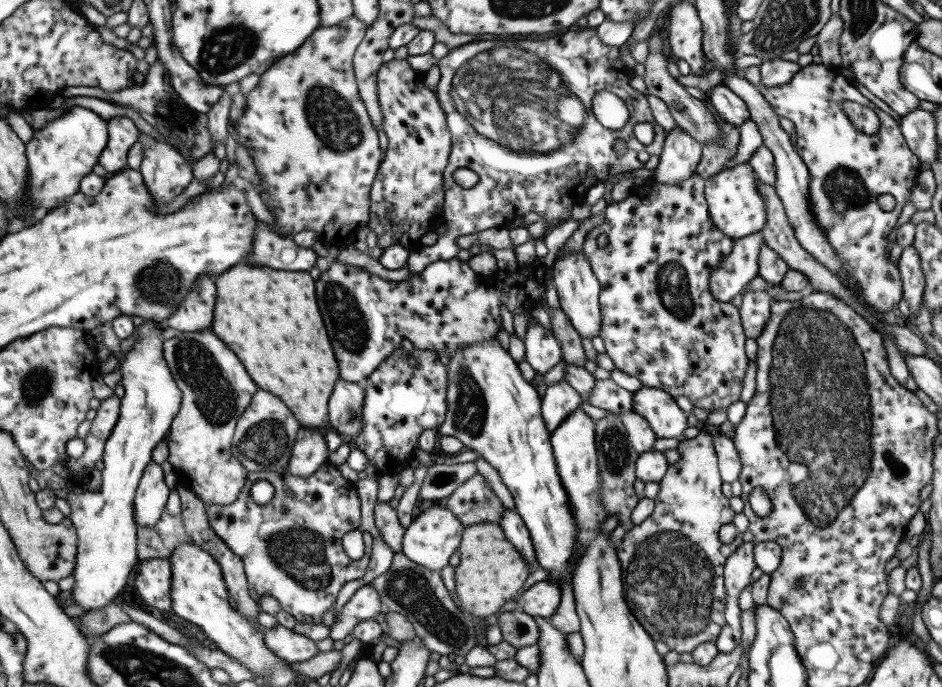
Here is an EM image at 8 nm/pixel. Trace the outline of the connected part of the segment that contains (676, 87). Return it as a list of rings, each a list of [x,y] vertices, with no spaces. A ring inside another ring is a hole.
[[[652,32],[647,41],[649,54],[645,61],[645,74],[643,75],[647,86],[647,94],[658,96],[658,98],[664,100],[679,128],[693,136],[702,146],[704,143],[717,141],[723,134],[721,134],[721,130],[717,125],[717,120],[706,108],[705,101],[690,95],[684,88],[684,85],[678,83],[676,77],[668,73],[668,63],[670,60],[662,52],[664,38],[662,38],[660,33]]]

